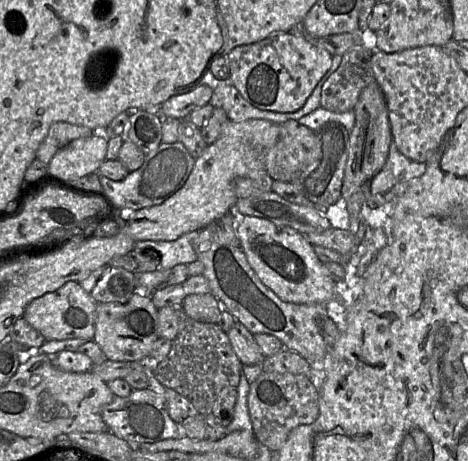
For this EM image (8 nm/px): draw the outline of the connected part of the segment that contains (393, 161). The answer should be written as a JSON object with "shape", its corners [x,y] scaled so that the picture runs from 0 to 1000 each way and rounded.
{"shape":[[[842,308],[833,315],[829,341],[821,362],[801,377],[782,399],[793,406],[795,423],[816,421],[833,414],[844,401],[874,395],[900,384],[910,371],[910,354],[887,351],[863,338]]]}

